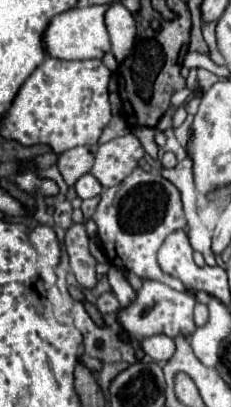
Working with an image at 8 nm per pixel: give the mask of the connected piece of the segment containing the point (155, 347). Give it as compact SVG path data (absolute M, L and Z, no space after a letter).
M153 335L153 337L147 337L143 343L141 343L143 351L153 359L153 361L167 361L173 353L175 353L175 343L171 337L167 335Z

